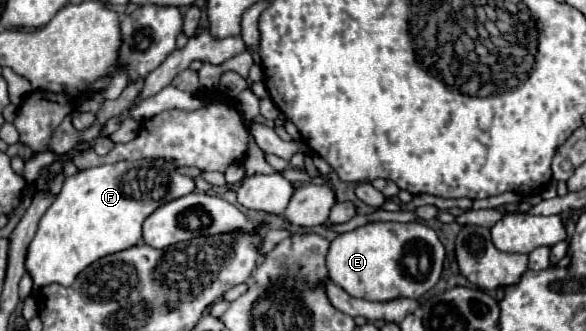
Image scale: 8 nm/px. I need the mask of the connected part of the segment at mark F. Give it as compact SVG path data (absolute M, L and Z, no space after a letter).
M140 159L140 161L118 161L112 165L98 165L90 167L86 171L80 171L72 177L64 179L62 191L56 195L54 203L48 207L48 211L42 215L38 223L38 231L28 245L26 255L26 271L32 277L32 289L38 291L40 287L46 287L50 283L60 285L72 285L76 275L84 271L90 263L96 259L102 259L110 253L124 251L132 245L136 245L142 237L142 223L144 219L154 213L160 205L178 199L182 195L188 195L194 191L194 179L186 177L182 173L176 173L176 167L168 161L158 159Z

